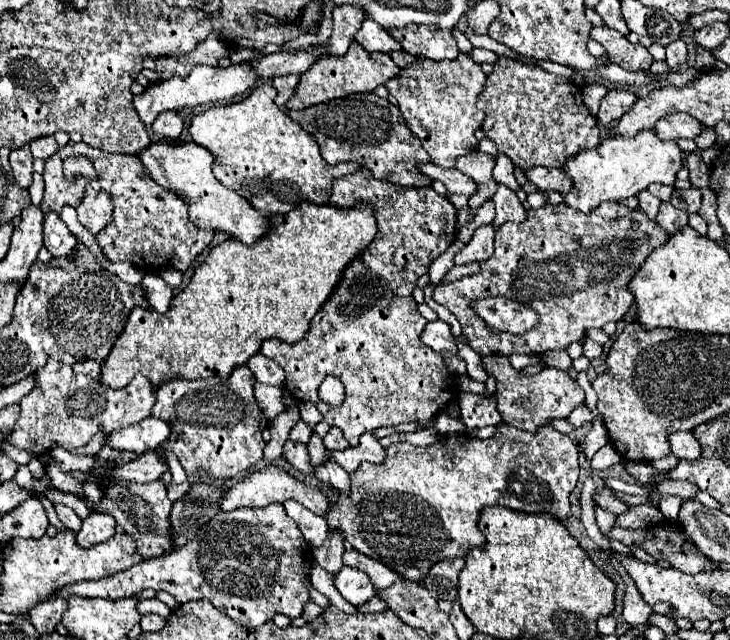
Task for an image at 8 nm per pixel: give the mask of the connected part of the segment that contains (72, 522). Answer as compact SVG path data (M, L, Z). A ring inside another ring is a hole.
M56 505L56 513L58 513L58 519L60 519L70 531L74 531L74 533L80 531L82 519L76 515L74 509L70 509L70 507L66 507L66 505Z

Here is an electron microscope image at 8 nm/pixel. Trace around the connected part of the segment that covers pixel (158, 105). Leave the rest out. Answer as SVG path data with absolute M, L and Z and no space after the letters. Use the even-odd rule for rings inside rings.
M248 61L244 63L236 63L236 65L230 65L230 67L210 67L210 65L196 65L192 69L192 73L182 79L182 77L172 77L172 79L166 79L166 81L160 81L158 85L152 85L147 87L141 95L133 96L133 106L136 107L140 119L146 123L146 125L152 125L152 121L162 113L162 111L170 111L170 109L178 109L178 107L196 107L196 105L208 105L208 103L214 103L214 101L228 101L232 97L238 97L238 95L244 95L248 89L252 89L252 83L256 83L260 77L256 77L256 73L252 73L252 65Z

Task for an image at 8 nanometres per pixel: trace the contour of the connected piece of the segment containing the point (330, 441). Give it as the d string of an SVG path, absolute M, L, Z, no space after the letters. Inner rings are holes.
M330 427L330 431L326 433L324 437L324 445L328 449L346 449L348 447L348 441L342 437L342 431L336 429L336 427Z

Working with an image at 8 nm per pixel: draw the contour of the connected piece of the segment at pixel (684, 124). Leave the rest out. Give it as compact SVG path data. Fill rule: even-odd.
M672 113L660 121L656 121L654 125L654 133L660 139L694 139L704 125L700 125L694 117L686 115L686 113Z

